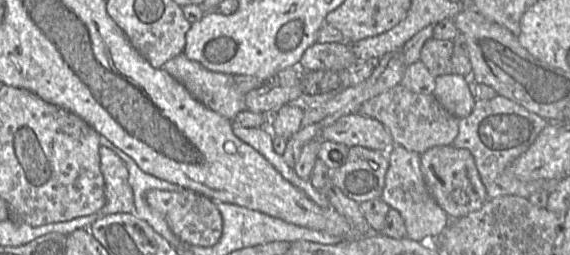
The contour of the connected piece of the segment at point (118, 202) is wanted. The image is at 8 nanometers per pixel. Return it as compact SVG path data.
M102 145L99 148L100 170L104 178L105 203L98 211L102 216L134 213L134 195L128 182L128 169L122 159Z

